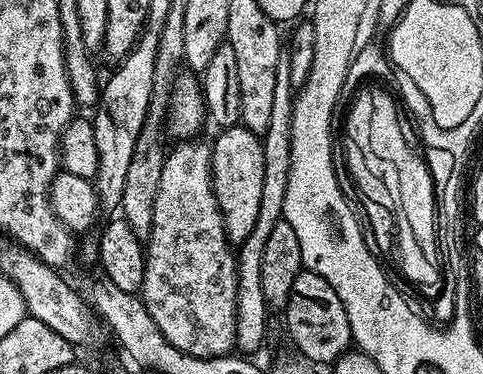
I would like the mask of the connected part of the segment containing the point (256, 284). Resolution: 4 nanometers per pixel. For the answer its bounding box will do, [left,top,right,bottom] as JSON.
[236,54,295,354]

